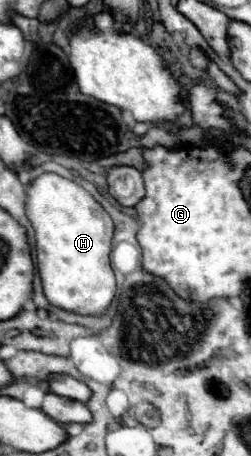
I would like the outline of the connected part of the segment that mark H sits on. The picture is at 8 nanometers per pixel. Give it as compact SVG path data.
M43 173L25 187L25 213L35 231L37 245L37 269L45 297L51 305L75 311L81 315L101 315L107 311L115 297L115 275L109 265L113 221L109 213L75 181L65 179L57 173Z

